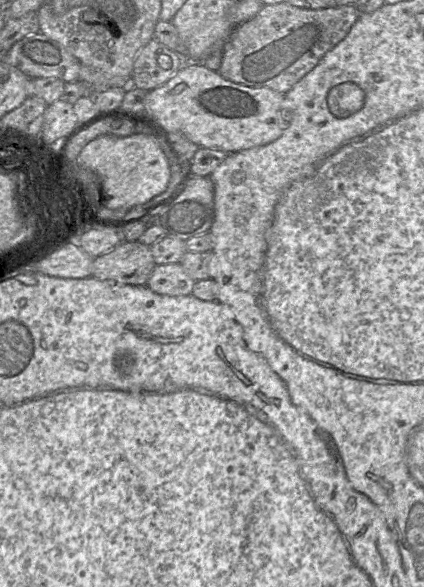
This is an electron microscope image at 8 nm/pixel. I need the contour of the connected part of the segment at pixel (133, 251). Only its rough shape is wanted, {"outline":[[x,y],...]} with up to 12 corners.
{"outline":[[121,242],[92,262],[92,277],[146,285],[156,267],[149,246]]}

